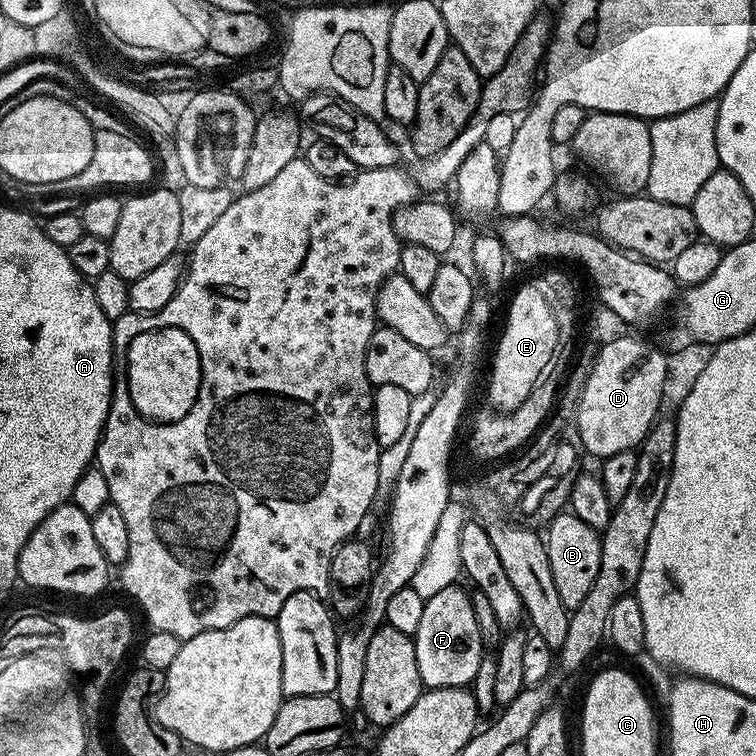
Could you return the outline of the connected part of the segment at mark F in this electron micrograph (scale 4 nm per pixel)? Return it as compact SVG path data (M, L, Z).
M460 586L440 590L438 594L424 602L422 622L418 622L416 657L420 683L429 688L463 688L471 685L482 670L480 664L486 649L478 630L478 613L472 597Z

